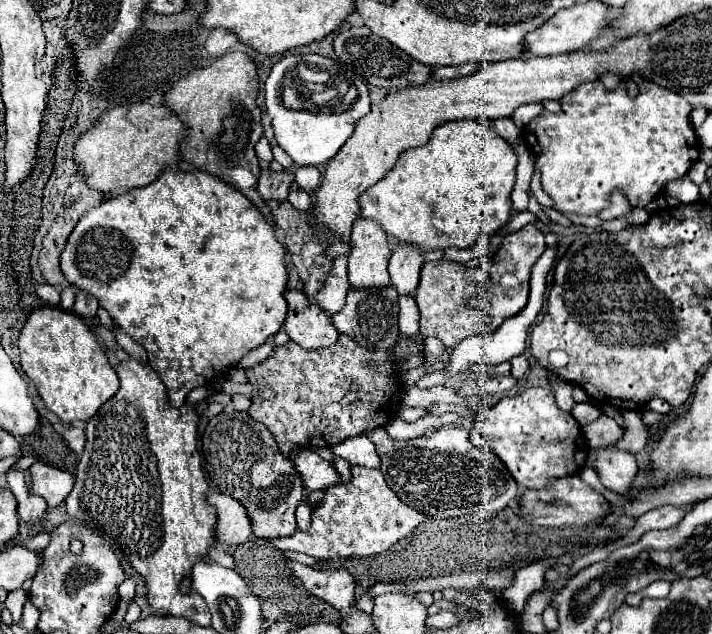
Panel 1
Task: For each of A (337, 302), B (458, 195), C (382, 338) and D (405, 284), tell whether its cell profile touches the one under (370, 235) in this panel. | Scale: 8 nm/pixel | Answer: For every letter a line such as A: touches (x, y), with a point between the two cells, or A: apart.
A: touches (347, 273)
B: touches (376, 223)
C: touches (370, 288)
D: touches (388, 264)

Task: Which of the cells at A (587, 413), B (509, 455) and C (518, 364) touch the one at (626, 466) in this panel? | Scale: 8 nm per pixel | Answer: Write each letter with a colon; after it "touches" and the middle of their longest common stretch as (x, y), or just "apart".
A: apart
B: touches (587, 457)
C: apart

